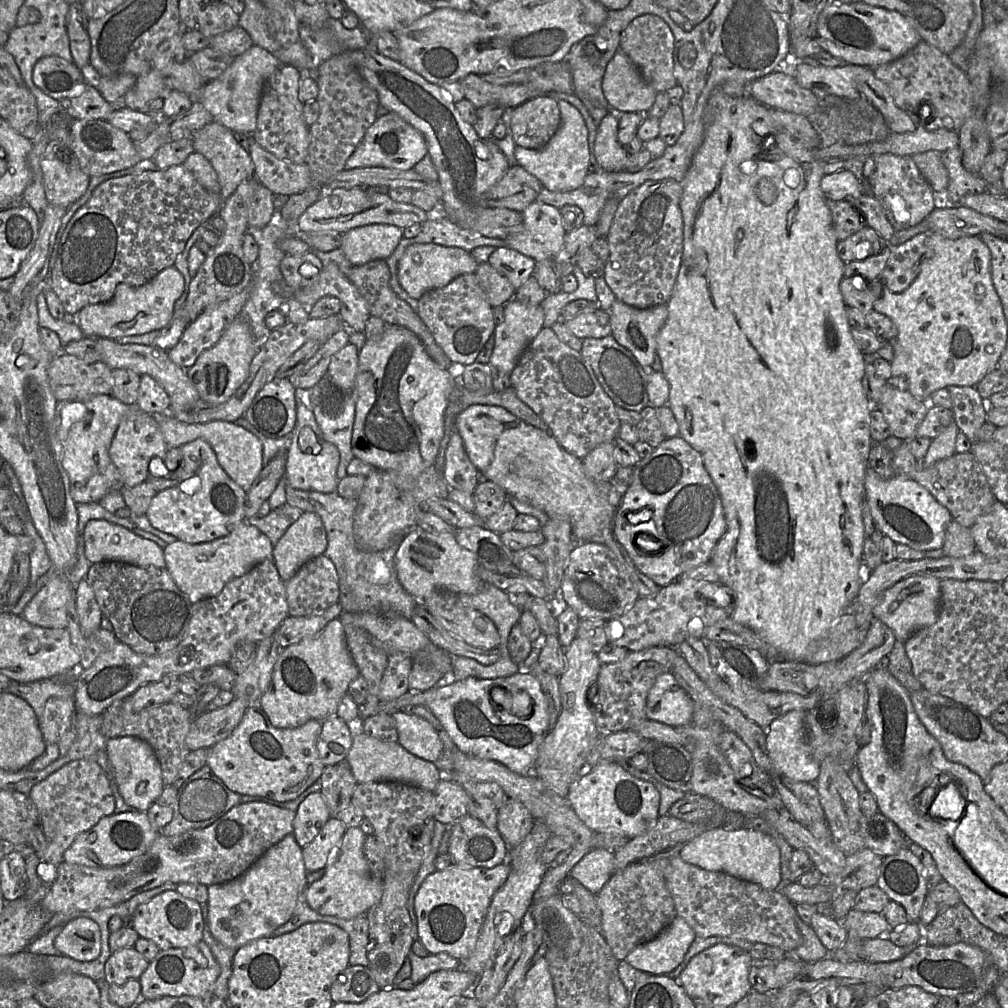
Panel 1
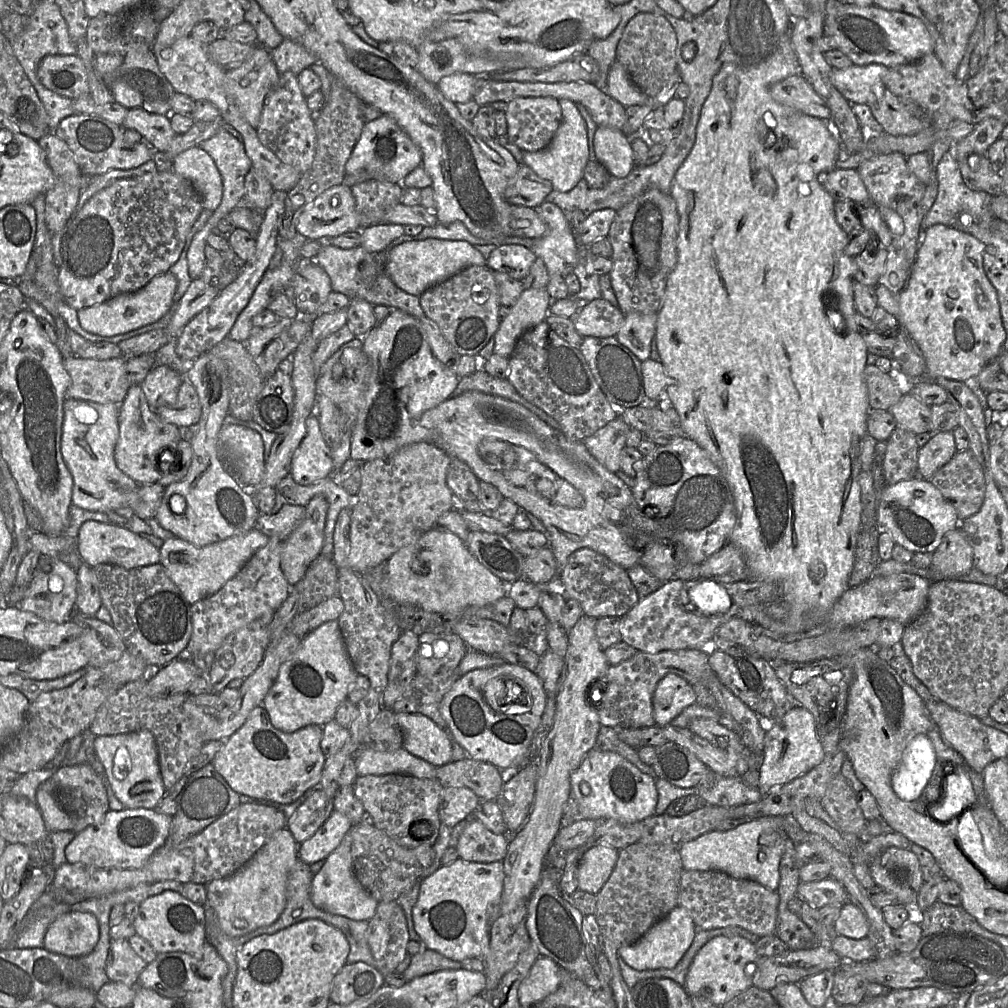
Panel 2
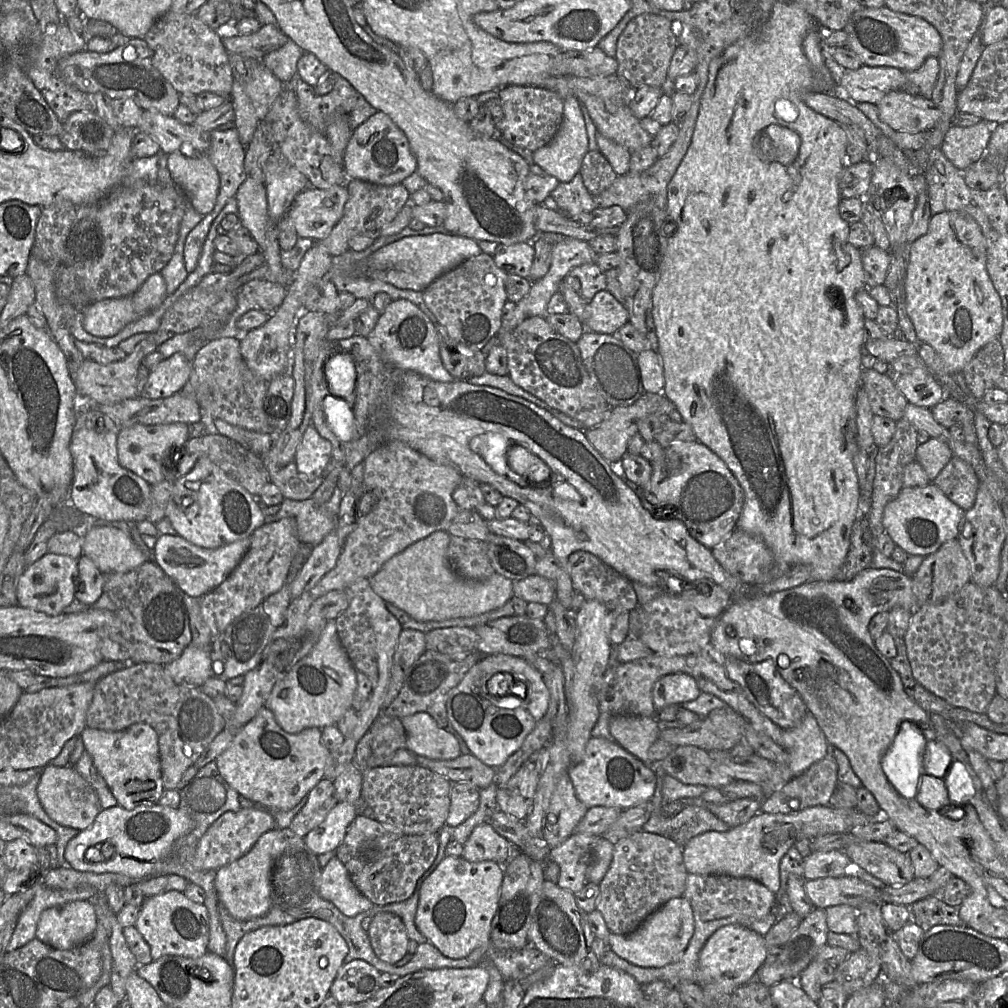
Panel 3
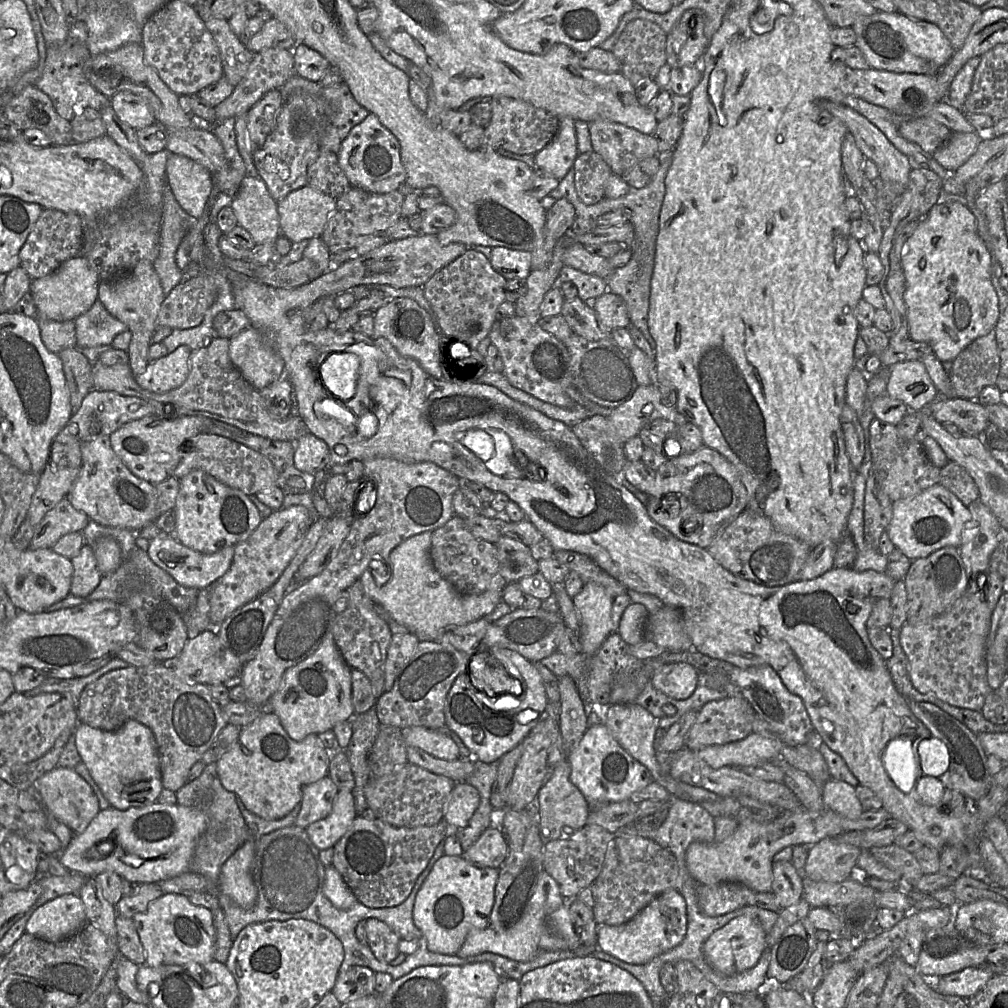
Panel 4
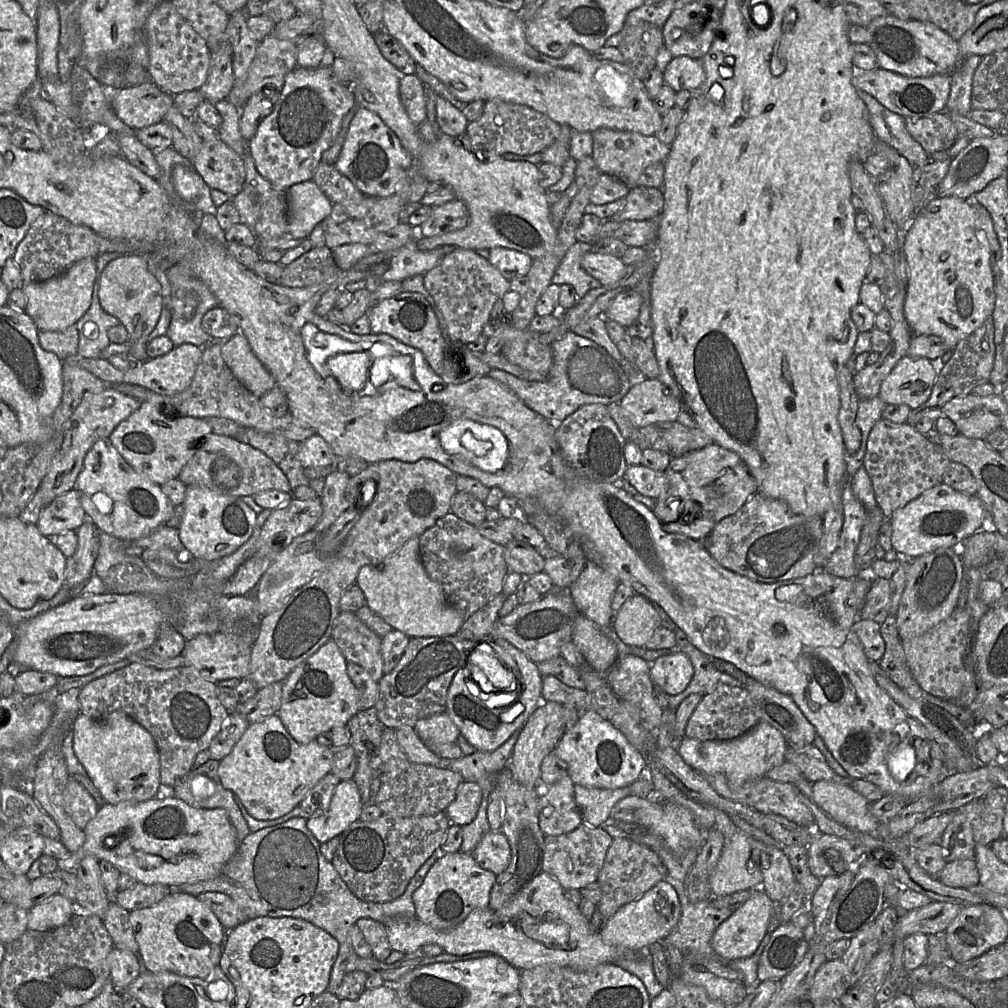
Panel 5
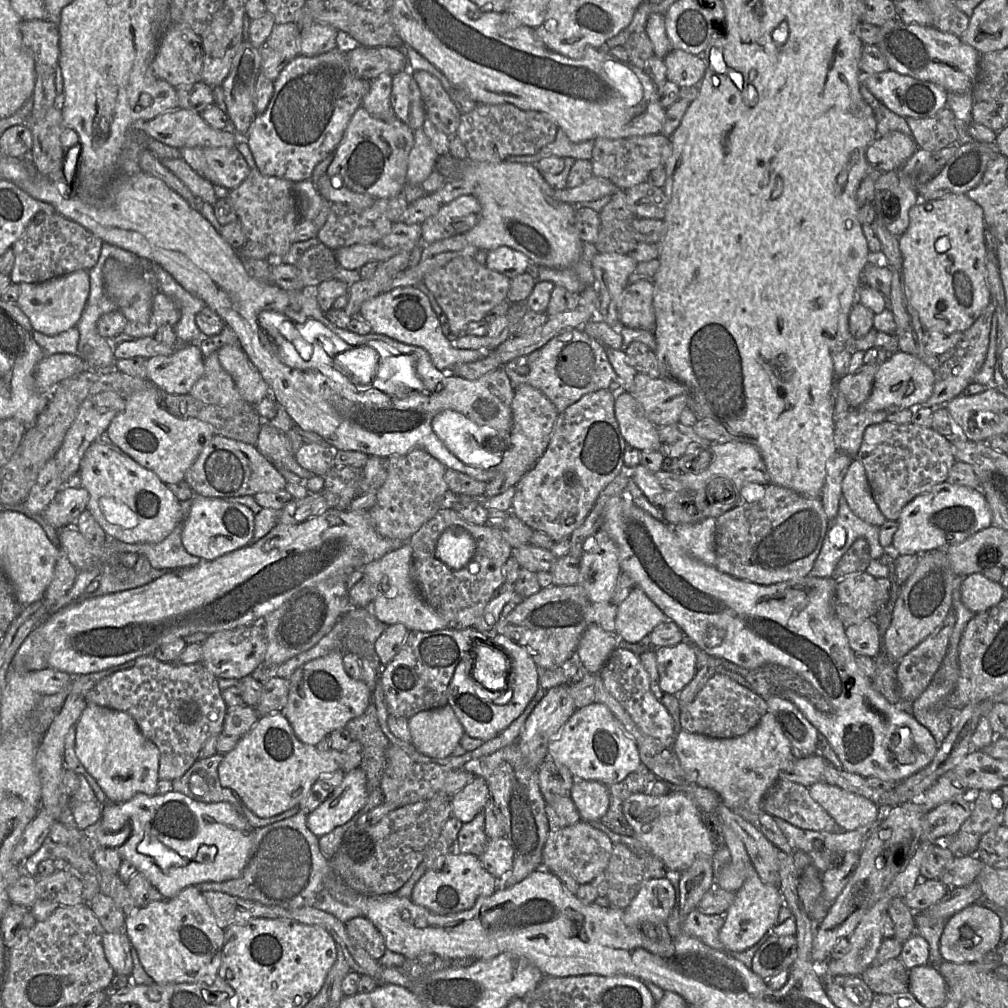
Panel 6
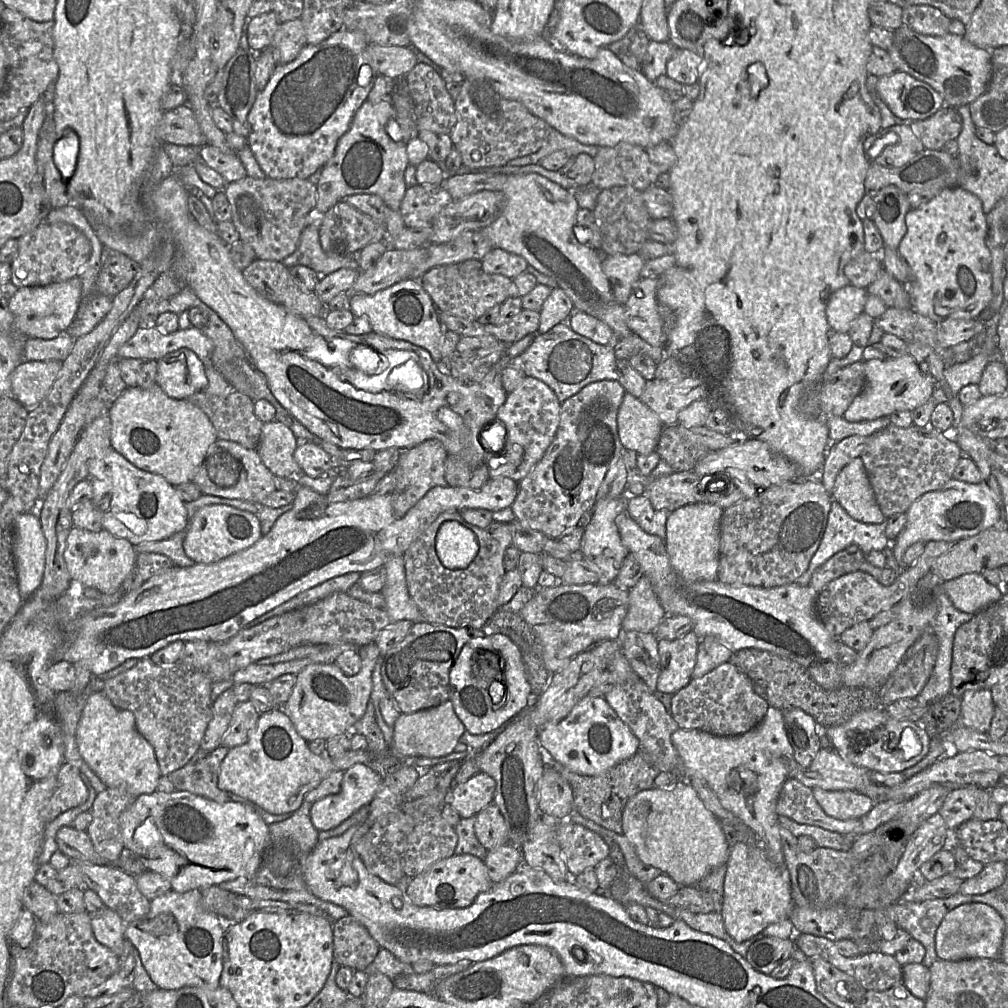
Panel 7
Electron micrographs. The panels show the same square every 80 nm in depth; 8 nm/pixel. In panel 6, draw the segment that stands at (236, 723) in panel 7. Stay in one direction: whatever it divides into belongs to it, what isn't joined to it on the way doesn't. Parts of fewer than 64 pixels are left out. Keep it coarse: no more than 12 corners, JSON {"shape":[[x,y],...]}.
{"shape":[[227,707],[216,751],[231,751],[259,719],[254,707]]}

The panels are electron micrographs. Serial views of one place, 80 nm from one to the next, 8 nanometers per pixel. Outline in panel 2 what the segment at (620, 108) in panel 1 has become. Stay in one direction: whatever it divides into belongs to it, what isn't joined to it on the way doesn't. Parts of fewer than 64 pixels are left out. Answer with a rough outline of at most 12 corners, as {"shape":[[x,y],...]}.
{"shape":[[617,60],[608,71],[606,93],[625,108],[650,98],[634,85]]}

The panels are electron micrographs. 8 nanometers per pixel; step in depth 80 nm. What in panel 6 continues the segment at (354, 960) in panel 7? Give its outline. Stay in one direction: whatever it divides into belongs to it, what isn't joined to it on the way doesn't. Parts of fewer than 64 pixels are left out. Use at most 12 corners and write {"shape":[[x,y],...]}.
{"shape":[[365,917],[345,924],[349,937],[377,961],[384,937]]}

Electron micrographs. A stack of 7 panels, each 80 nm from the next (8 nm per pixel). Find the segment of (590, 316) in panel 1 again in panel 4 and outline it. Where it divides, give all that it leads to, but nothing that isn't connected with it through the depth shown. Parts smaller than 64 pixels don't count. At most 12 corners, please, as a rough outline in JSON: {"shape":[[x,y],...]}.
{"shape":[[605,291],[588,305],[599,327],[610,334],[628,329],[622,297]]}

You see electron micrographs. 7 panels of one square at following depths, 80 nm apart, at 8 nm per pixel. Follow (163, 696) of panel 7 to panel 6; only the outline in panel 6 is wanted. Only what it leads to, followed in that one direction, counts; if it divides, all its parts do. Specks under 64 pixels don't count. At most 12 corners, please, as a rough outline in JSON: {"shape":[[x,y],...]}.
{"shape":[[153,655],[85,701],[130,714],[159,779],[190,769],[227,705],[201,663]]}

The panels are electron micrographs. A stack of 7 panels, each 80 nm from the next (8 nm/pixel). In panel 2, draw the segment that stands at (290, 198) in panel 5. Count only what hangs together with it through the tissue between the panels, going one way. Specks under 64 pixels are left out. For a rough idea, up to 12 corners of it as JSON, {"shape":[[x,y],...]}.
{"shape":[[351,188],[307,206],[296,232],[326,241],[361,231]]}

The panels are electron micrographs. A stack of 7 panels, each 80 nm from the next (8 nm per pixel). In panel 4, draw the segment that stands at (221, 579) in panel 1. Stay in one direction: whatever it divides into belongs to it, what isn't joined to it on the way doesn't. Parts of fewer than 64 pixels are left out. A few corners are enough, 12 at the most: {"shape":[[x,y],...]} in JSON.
{"shape":[[161,532],[151,560],[179,584],[210,587],[228,571],[235,546],[206,554]]}

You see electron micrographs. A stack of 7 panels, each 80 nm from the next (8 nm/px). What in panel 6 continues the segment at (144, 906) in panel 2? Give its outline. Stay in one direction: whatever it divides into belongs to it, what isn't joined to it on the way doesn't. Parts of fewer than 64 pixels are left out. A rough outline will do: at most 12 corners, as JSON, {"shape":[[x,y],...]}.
{"shape":[[189,886],[126,916],[157,984],[219,976],[225,930]]}

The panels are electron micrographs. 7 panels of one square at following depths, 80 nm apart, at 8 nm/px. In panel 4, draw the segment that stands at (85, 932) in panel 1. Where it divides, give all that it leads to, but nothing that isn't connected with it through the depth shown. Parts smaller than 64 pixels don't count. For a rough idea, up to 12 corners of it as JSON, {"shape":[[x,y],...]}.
{"shape":[[78,895],[38,907],[26,932],[49,942],[89,923]]}

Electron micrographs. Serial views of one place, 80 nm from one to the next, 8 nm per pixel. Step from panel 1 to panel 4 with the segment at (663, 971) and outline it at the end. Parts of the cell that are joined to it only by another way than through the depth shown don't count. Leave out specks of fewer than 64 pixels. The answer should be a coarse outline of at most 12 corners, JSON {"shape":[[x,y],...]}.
{"shape":[[675,889],[619,926],[598,925],[598,948],[645,964],[687,931]]}

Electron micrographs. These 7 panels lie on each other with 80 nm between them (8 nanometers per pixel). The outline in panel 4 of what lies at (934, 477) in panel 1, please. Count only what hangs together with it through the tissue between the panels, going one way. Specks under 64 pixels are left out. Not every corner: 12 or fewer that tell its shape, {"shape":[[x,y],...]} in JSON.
{"shape":[[958,463],[941,468],[939,484],[966,506],[979,498],[971,475]]}

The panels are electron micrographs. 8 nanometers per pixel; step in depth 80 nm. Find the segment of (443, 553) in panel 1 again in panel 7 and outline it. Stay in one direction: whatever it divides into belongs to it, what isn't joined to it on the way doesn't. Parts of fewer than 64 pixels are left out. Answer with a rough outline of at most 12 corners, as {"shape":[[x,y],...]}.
{"shape":[[403,556],[384,565],[392,622],[426,622],[410,597]]}

